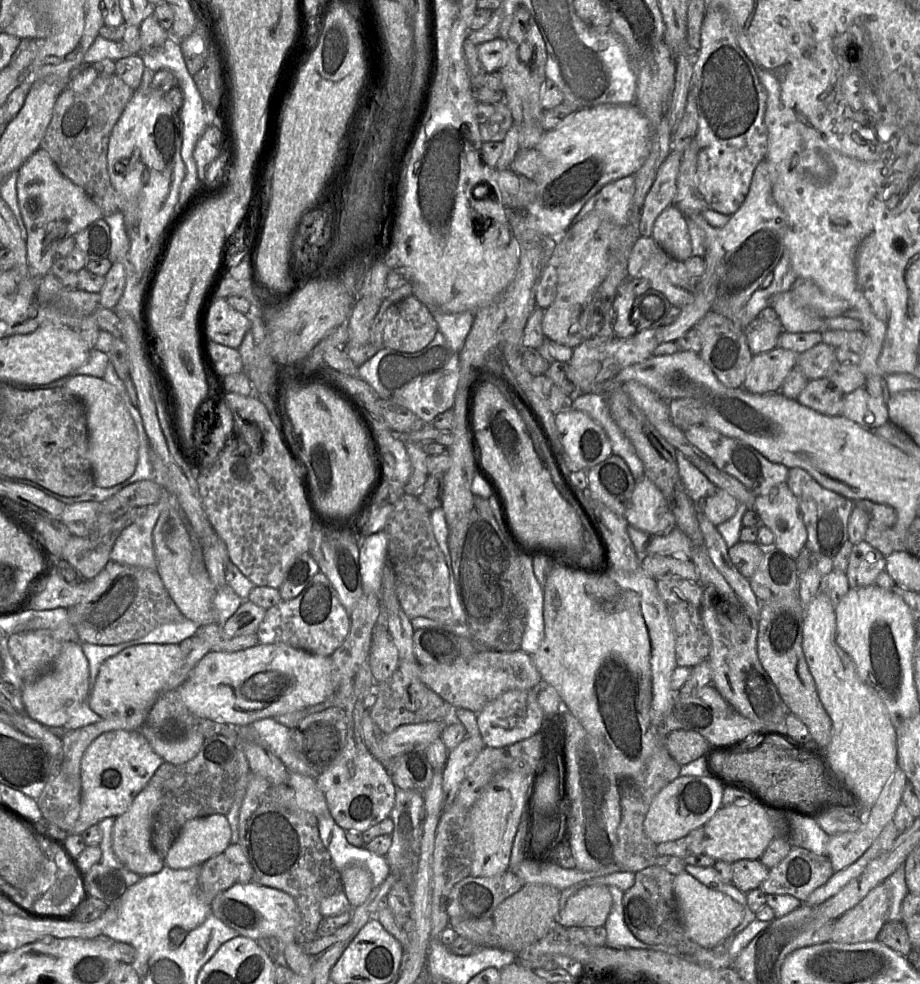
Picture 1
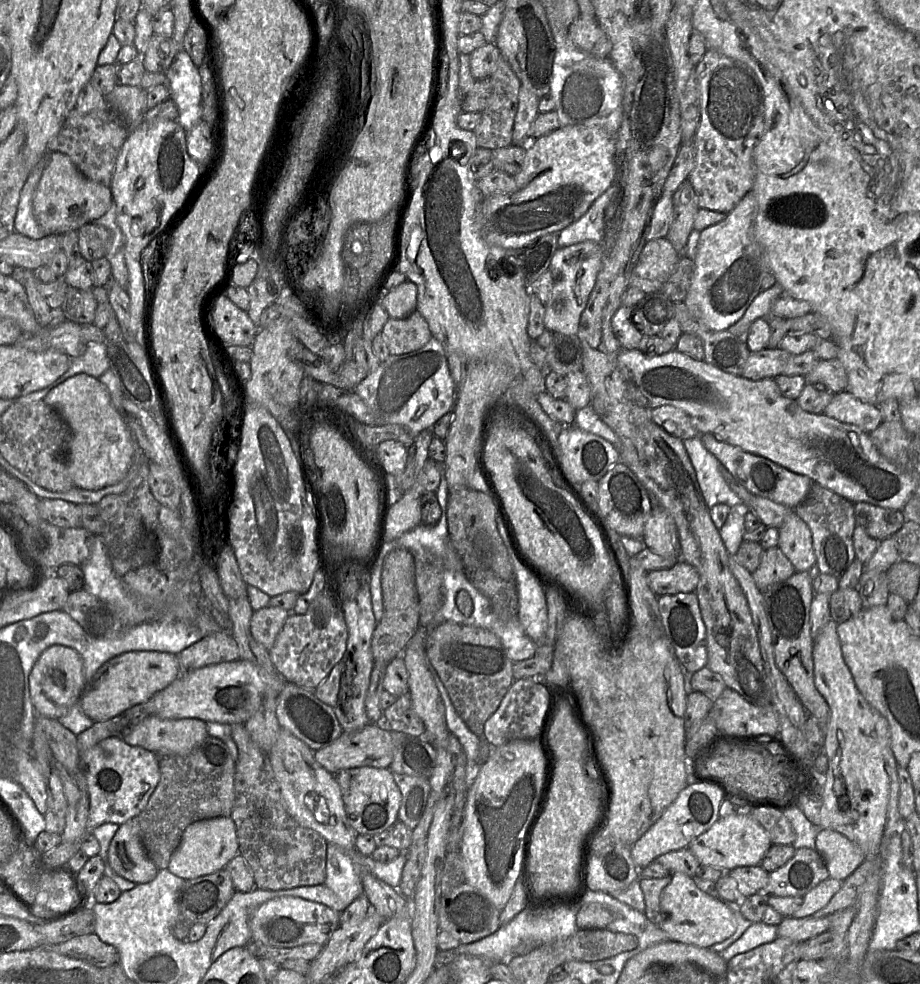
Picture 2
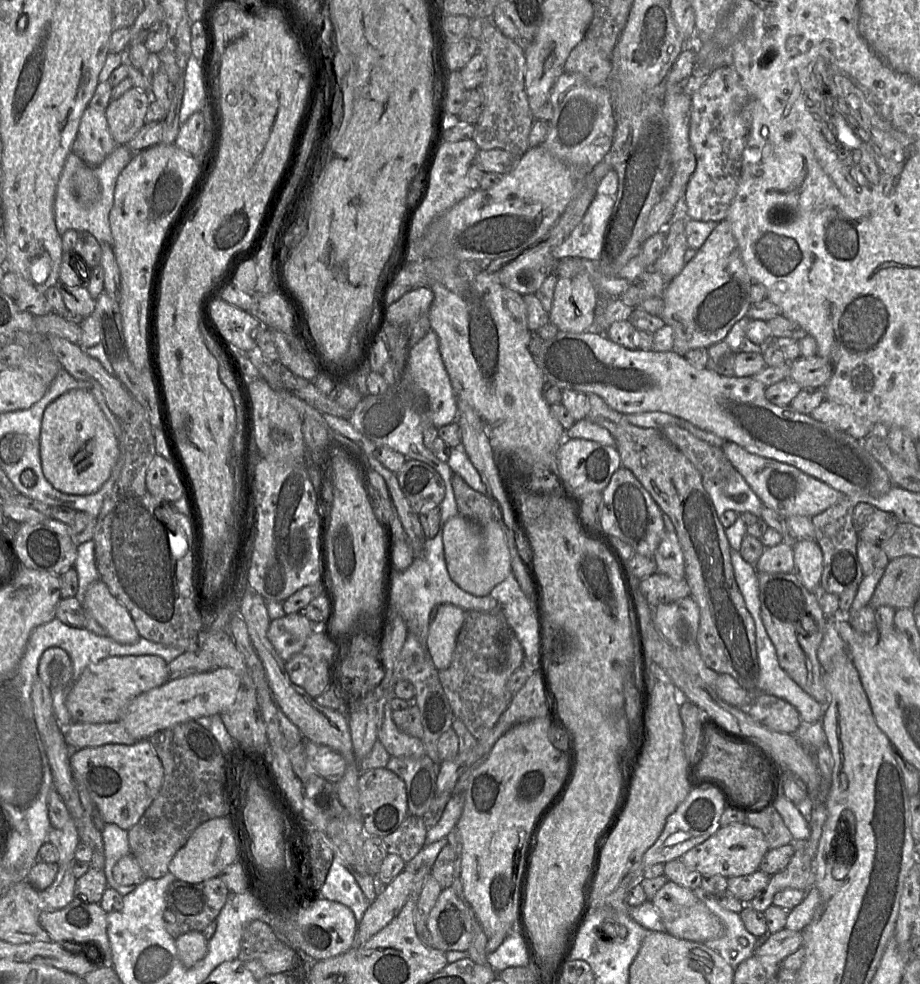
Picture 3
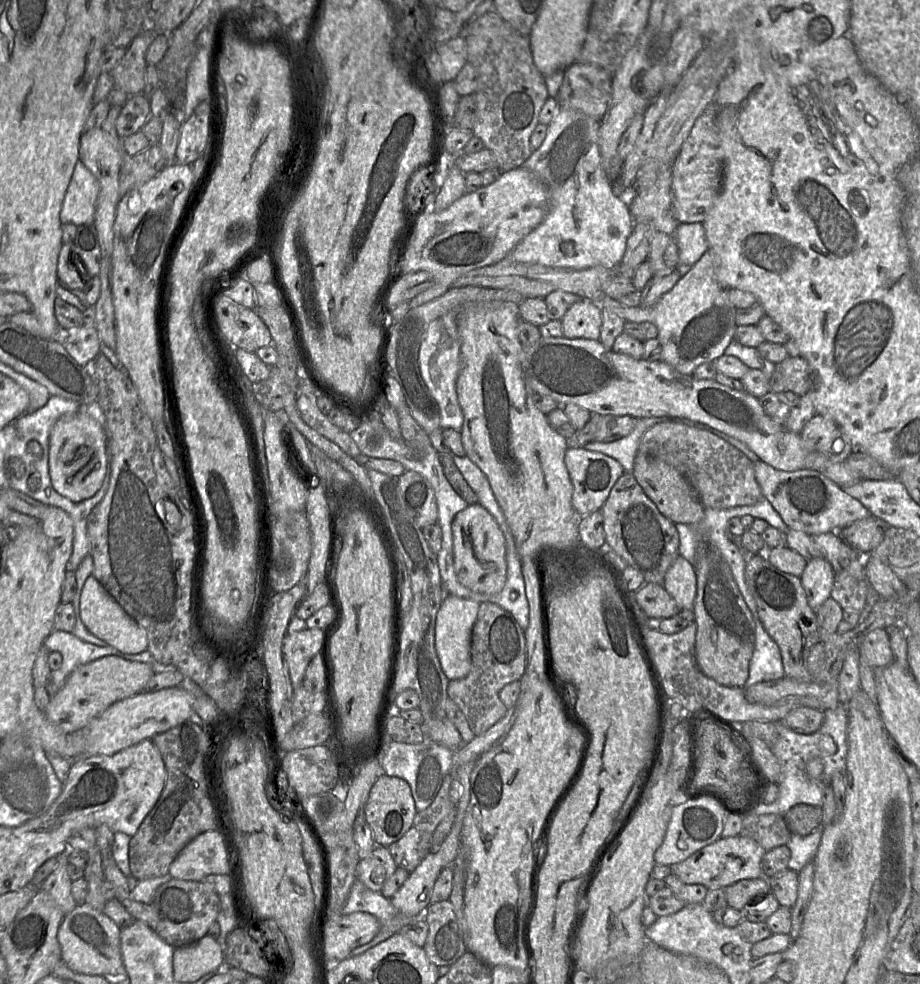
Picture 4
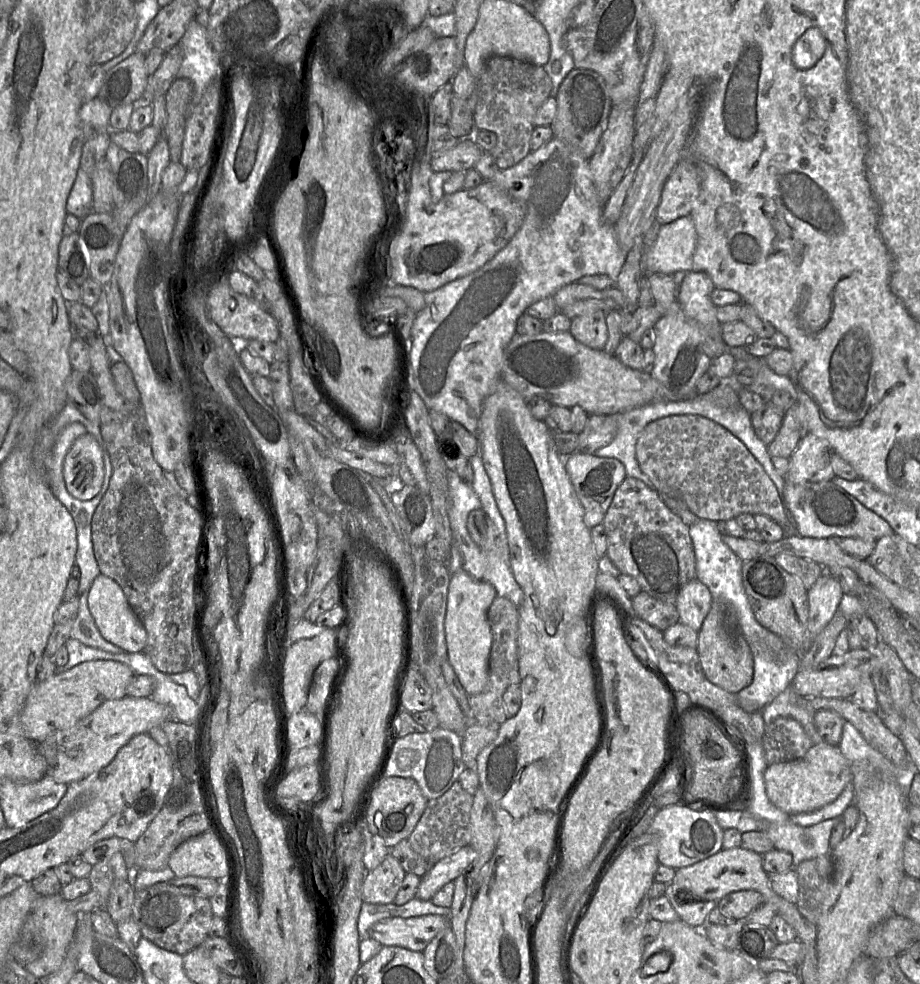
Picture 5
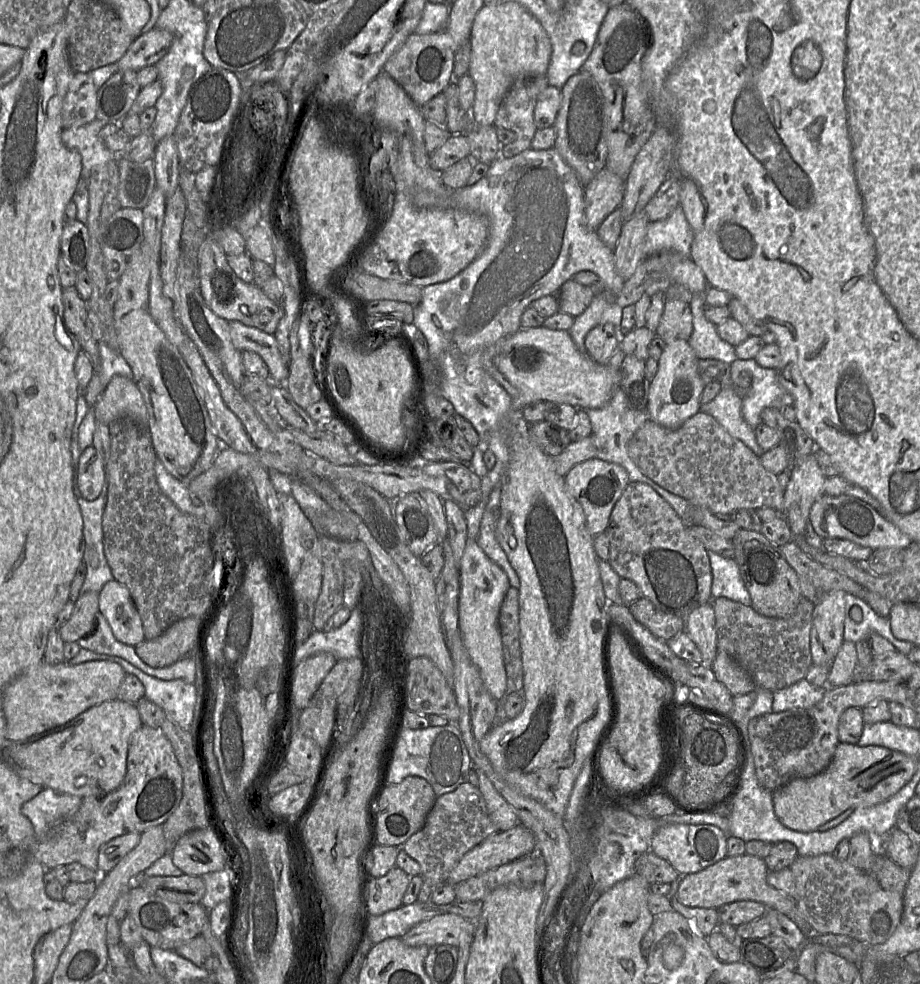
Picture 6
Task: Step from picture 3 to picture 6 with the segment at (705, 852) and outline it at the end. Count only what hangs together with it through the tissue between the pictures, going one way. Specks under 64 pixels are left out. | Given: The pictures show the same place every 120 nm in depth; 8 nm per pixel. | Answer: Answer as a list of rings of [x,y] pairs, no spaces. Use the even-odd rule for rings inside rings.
[[[746,853],[736,857],[726,856],[699,872],[684,875],[678,886],[676,898],[687,907],[715,909],[741,900],[760,902],[768,909],[776,910],[788,917],[798,926],[806,938],[809,939],[815,935],[821,935],[813,931],[793,899],[767,883],[768,872],[769,870],[763,858],[747,855]]]

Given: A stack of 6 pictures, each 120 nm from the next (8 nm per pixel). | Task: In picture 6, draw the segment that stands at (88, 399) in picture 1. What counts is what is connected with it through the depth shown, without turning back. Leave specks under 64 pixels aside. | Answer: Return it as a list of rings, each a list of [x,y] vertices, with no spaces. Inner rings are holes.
[[[91,445],[79,457],[76,485],[81,497],[88,501],[97,499],[102,492],[106,468],[97,449]]]

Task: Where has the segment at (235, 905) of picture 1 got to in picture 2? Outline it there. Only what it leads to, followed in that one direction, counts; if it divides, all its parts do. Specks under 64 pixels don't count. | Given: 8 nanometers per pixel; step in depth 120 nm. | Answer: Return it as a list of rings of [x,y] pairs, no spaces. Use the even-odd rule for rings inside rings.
[[[300,897],[271,899],[253,910],[249,918],[251,939],[267,946],[293,948],[309,943],[325,945],[340,926],[340,912]]]

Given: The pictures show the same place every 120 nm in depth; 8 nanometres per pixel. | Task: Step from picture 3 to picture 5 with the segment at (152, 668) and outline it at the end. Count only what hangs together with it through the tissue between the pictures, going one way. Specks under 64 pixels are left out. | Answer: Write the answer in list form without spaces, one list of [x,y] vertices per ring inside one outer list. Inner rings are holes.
[[[101,659],[82,662],[67,671],[35,683],[21,713],[25,735],[40,743],[54,733],[72,727],[104,702],[126,697],[127,687],[135,675],[140,674],[135,674],[121,661]]]

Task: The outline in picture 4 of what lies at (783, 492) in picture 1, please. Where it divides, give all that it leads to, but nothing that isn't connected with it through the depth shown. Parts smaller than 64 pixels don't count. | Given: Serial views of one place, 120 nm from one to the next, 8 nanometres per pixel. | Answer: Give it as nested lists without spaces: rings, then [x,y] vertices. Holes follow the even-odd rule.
[[[825,558],[807,559],[807,565],[800,576],[808,604],[814,610],[831,598],[835,573],[831,564]]]

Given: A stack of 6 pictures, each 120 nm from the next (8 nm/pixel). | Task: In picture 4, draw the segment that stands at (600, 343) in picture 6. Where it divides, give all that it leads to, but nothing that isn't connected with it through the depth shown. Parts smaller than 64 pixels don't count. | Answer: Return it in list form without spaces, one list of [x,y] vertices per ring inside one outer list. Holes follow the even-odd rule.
[[[581,298],[570,306],[560,322],[564,337],[600,340],[601,306],[598,302]]]

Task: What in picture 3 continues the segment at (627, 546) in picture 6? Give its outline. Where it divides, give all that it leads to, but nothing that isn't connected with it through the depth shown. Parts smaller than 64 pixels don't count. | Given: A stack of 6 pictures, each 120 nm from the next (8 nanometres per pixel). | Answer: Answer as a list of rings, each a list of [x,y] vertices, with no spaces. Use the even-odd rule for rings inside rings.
[[[623,466],[614,472],[602,491],[601,529],[607,536],[626,542],[635,553],[647,557],[654,556],[663,537],[662,511],[635,475]]]

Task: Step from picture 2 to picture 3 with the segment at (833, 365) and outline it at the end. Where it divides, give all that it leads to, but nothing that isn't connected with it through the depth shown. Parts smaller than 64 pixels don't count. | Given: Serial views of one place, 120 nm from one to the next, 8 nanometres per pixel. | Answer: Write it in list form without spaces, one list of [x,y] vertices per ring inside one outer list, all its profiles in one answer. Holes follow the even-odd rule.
[[[799,357],[790,362],[789,379],[801,388],[824,388],[832,375],[832,366],[823,357]]]

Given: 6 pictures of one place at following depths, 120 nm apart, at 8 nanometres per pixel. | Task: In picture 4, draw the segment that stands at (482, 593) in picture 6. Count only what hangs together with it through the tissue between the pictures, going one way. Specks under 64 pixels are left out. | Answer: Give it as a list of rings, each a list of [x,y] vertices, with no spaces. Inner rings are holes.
[[[446,595],[436,616],[435,648],[441,667],[449,680],[466,677],[472,667],[471,639],[480,603],[455,595]]]

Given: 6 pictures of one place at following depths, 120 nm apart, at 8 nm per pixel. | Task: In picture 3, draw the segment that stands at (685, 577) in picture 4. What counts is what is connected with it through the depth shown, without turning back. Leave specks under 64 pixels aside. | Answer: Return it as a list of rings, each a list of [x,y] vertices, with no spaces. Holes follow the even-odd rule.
[[[665,529],[653,558],[657,572],[676,580],[685,579],[683,551],[676,533]]]

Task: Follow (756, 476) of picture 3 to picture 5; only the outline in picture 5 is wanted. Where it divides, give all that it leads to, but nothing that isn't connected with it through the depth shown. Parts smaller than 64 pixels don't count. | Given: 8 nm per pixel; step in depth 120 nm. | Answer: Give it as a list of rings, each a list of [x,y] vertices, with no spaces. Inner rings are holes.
[[[785,480],[782,498],[786,510],[794,522],[795,533],[803,537],[833,538],[855,537],[875,540],[893,535],[893,528],[882,517],[865,507],[843,488],[831,480],[794,484]]]

